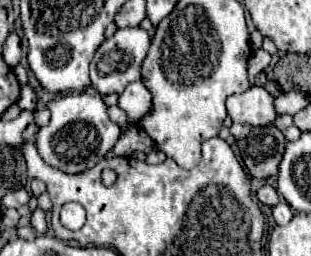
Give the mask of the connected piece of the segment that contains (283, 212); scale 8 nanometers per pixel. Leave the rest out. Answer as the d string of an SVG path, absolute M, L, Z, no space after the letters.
M282 200L280 204L276 204L274 208L272 208L272 214L274 214L274 220L276 220L276 224L280 224L280 226L284 226L284 224L288 224L290 220L292 220L292 208L290 208L290 204L286 202L286 200Z

